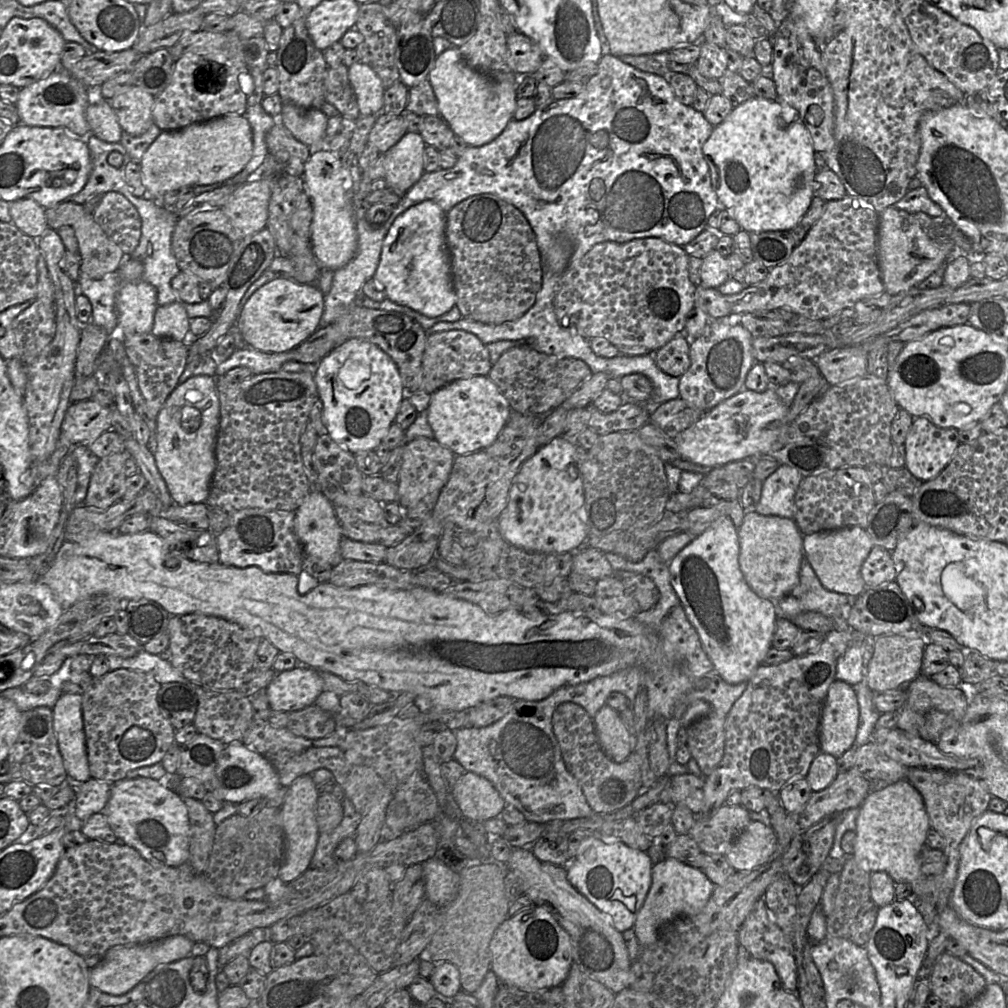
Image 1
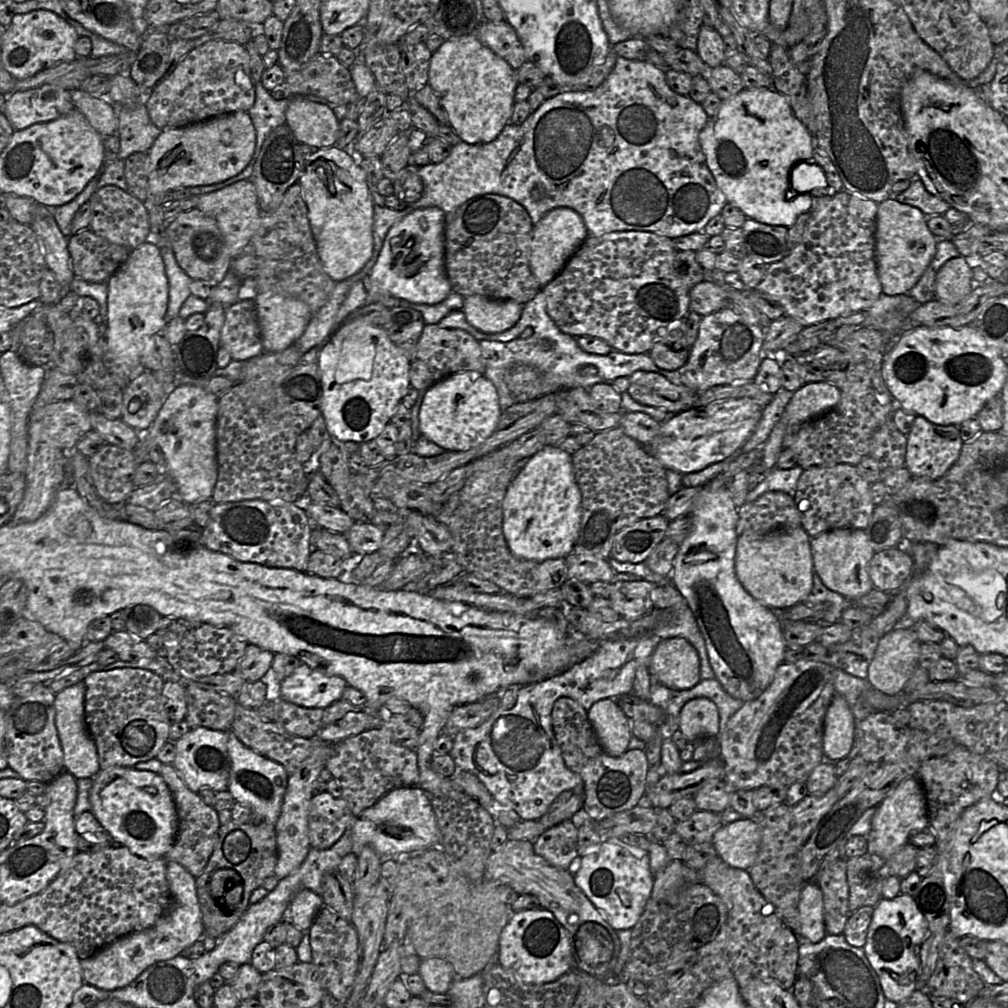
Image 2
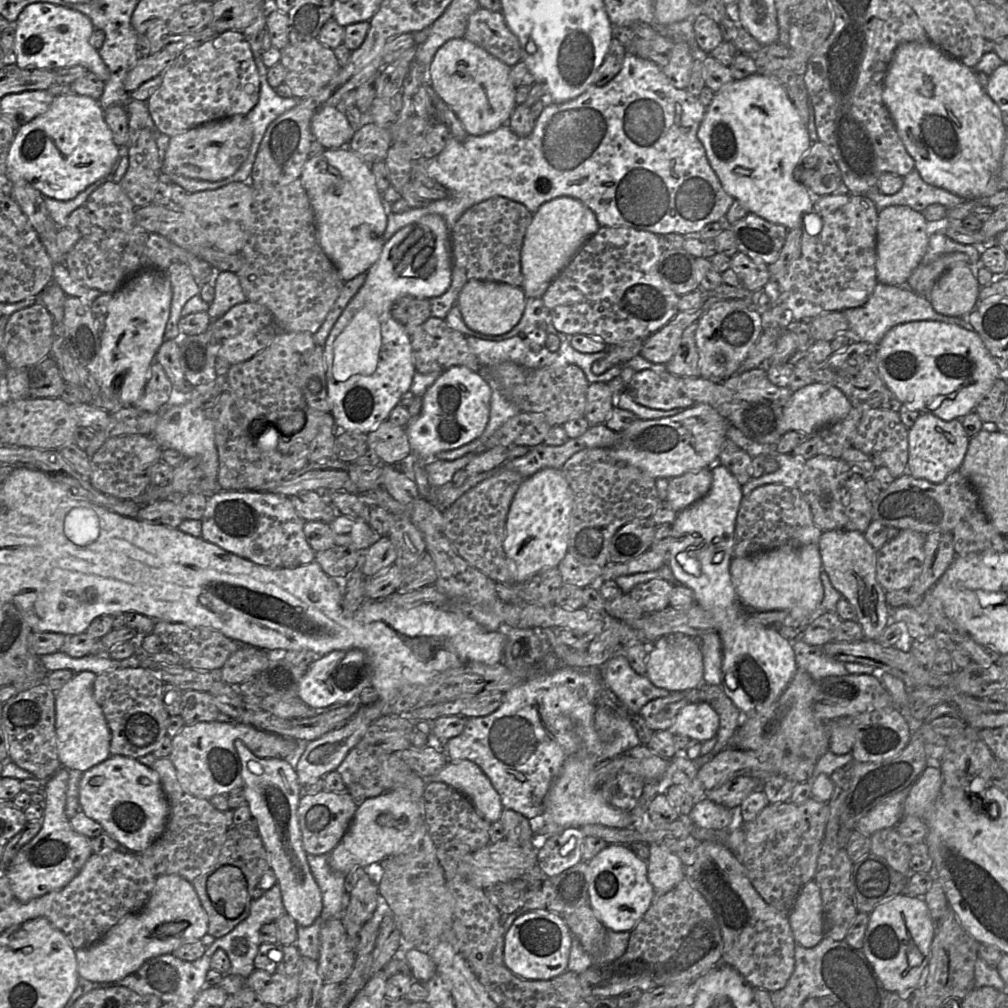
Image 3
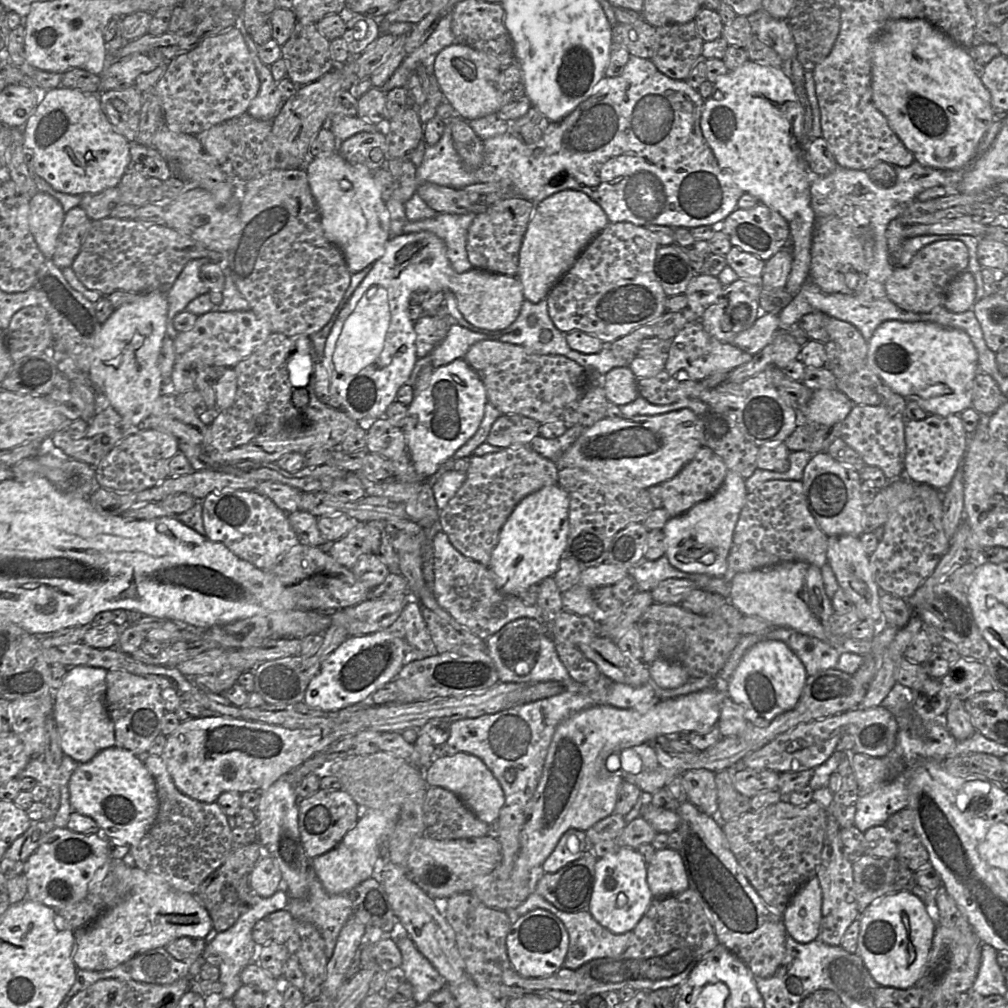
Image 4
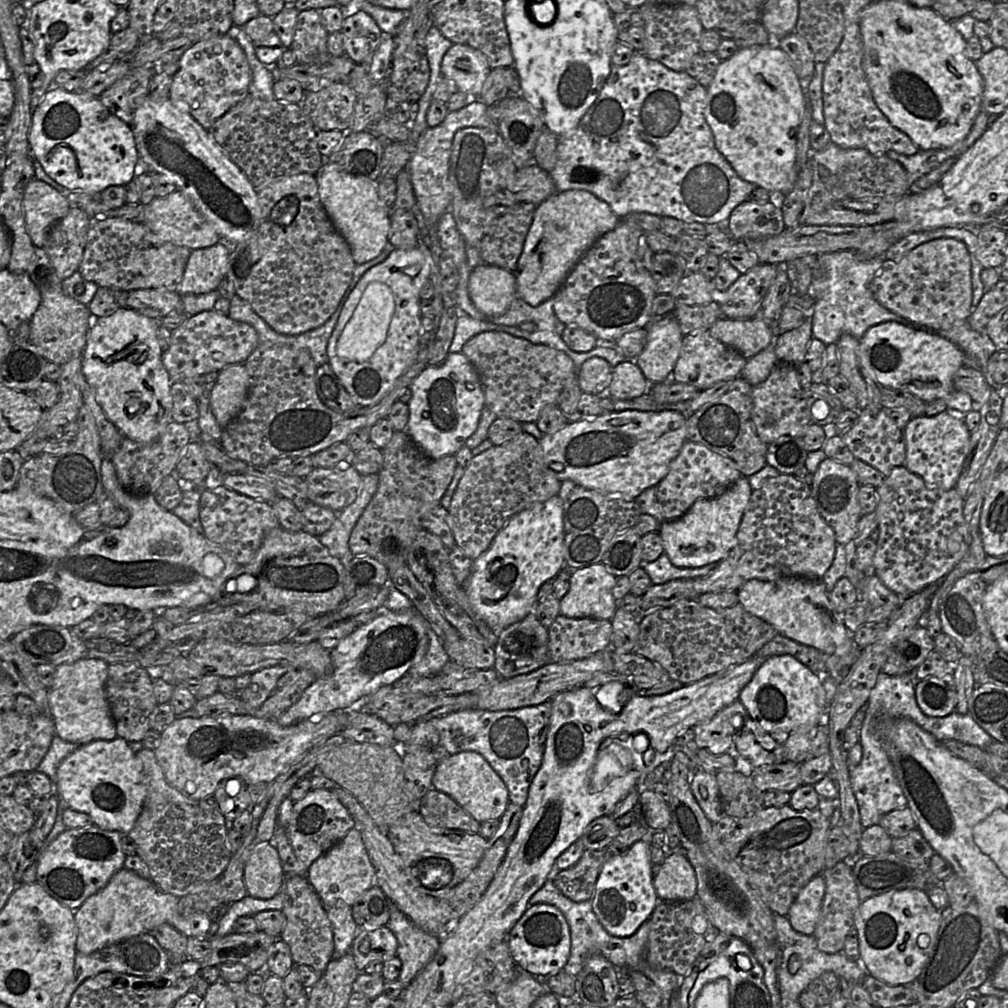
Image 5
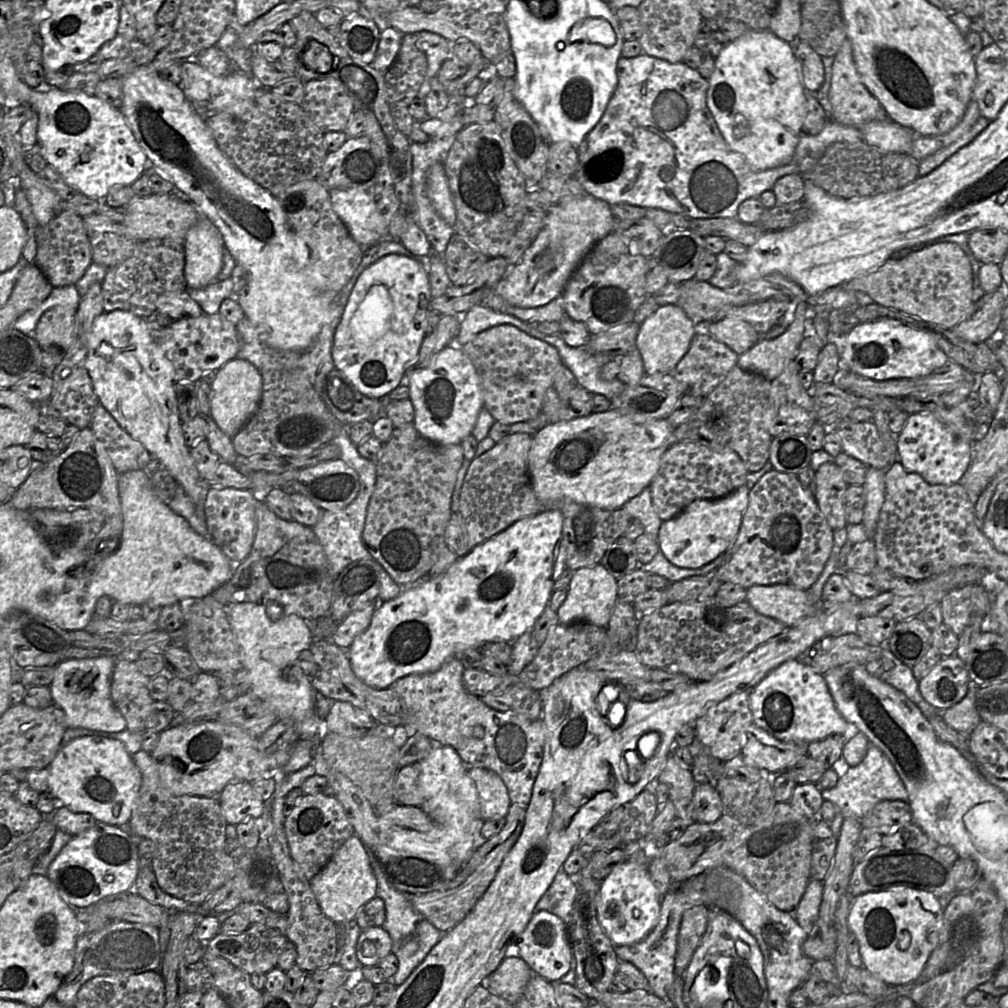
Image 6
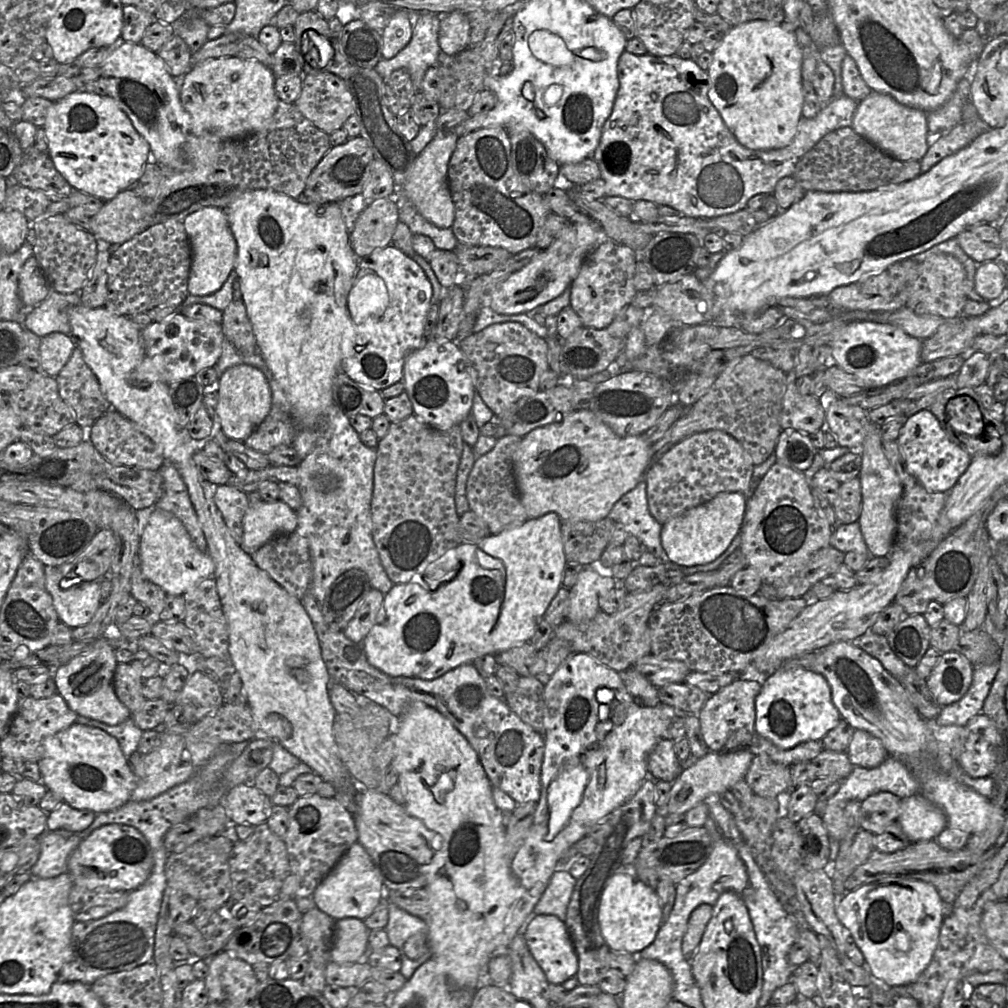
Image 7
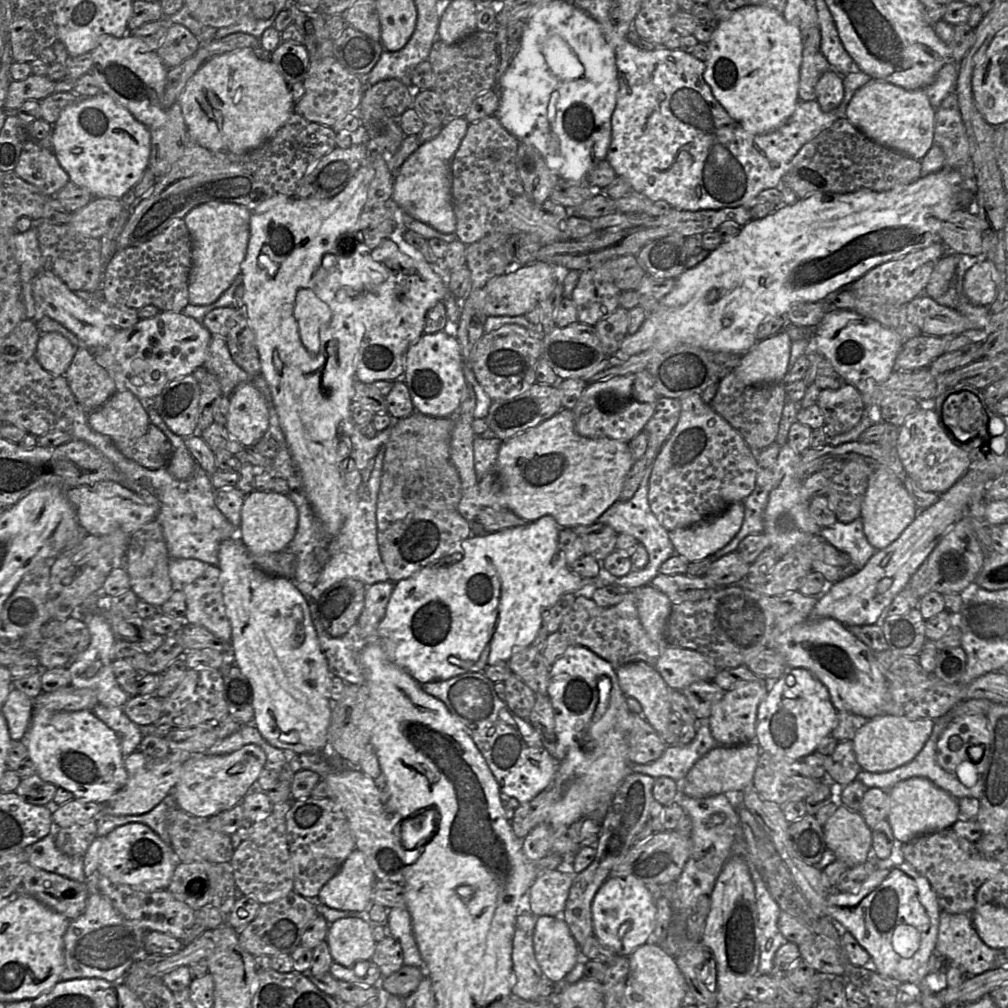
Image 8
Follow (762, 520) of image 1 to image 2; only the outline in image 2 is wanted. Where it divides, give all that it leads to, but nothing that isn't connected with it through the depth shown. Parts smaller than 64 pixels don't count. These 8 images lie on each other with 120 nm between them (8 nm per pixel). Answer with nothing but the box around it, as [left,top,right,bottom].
[735,527,813,609]

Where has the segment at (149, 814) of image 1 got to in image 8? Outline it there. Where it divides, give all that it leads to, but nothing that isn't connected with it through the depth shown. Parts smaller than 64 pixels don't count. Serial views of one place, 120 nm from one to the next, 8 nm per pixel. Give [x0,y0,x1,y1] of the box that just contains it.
[21,708,128,803]

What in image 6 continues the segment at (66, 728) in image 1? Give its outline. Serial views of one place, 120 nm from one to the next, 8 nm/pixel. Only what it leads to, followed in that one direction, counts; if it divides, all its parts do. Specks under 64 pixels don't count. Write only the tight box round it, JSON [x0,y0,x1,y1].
[49,656,126,732]

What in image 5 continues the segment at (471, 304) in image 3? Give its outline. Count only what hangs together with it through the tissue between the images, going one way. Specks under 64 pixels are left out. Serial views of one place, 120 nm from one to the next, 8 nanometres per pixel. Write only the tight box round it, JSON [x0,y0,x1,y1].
[468,262,518,316]

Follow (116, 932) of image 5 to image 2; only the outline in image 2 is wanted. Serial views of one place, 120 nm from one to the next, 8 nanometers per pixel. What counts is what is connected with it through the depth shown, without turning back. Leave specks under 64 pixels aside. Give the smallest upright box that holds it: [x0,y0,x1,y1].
[80,861,205,990]

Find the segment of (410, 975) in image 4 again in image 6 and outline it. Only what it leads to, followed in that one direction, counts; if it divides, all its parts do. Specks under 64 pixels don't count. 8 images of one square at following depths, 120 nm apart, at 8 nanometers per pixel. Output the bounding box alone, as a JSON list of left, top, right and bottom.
[367,851,442,985]

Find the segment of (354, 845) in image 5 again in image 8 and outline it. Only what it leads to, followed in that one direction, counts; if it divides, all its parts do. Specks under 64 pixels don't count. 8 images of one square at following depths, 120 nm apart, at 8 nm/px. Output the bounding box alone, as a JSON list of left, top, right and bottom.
[316,849,376,911]

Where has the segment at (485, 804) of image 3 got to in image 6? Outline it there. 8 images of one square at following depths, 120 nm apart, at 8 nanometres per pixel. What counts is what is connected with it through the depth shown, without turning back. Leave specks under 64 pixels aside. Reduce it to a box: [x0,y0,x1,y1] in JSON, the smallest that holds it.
[468,767,511,821]

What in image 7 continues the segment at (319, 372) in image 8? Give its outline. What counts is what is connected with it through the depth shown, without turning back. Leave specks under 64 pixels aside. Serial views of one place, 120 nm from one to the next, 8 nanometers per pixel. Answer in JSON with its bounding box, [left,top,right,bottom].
[224,189,357,460]

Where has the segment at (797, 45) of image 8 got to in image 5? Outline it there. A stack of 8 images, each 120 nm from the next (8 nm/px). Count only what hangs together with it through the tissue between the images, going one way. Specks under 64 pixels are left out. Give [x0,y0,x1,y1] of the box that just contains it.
[705,43,807,194]

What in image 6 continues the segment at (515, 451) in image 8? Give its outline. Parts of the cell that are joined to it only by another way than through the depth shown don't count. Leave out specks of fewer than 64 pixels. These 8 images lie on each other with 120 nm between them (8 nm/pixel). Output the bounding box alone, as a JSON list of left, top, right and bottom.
[528,408,675,509]

